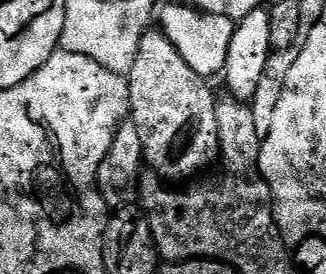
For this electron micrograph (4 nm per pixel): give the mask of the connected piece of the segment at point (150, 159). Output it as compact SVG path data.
M147 31L140 39L140 47L136 51L136 63L132 63L128 74L130 82L130 116L136 131L140 131L142 156L145 164L150 165L155 174L163 179L178 177L182 169L198 169L220 153L218 144L218 101L210 90L211 82L201 77L184 59L180 59L180 51L166 38L161 31Z

